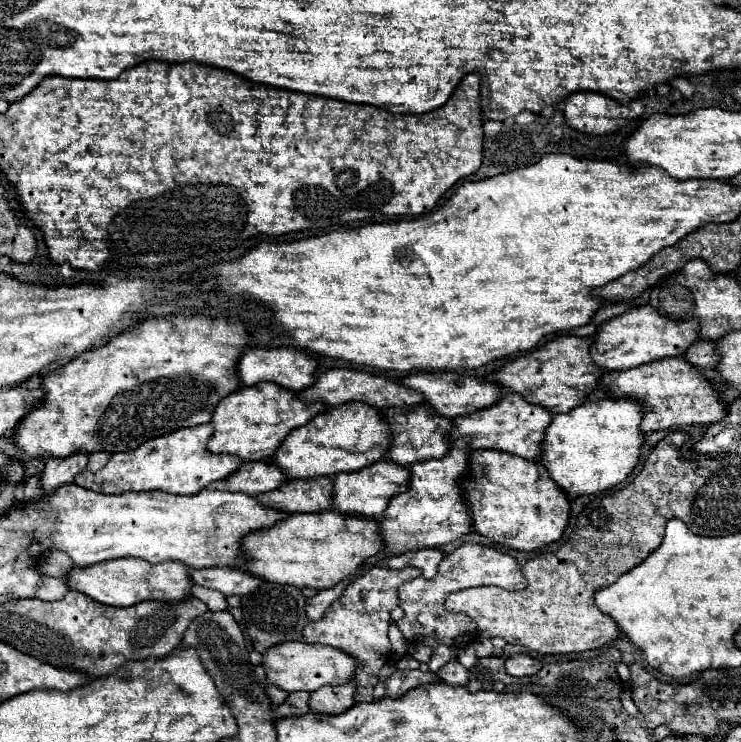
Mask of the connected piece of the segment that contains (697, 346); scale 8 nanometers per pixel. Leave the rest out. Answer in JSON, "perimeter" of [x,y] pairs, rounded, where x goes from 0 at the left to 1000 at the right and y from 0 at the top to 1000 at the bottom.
{"perimeter":[[[942,460],[931,465],[928,473],[923,476],[923,484],[939,497],[961,497],[961,489],[966,489],[964,460]]]}

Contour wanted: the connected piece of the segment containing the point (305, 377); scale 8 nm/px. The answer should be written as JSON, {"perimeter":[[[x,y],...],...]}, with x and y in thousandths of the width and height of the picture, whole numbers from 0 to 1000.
{"perimeter":[[[378,468],[378,470],[340,470],[332,473],[318,492],[318,505],[324,511],[324,519],[345,519],[354,513],[367,513],[378,522],[386,522],[397,530],[413,524],[424,513],[424,500],[426,500],[426,484],[418,478],[399,473],[394,468]]]}

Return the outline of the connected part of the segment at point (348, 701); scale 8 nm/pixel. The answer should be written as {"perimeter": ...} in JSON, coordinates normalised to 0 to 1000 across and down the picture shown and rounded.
{"perimeter":[[[464,920],[464,923],[437,923],[418,934],[418,958],[426,961],[464,961],[478,950],[478,934],[480,920]]]}

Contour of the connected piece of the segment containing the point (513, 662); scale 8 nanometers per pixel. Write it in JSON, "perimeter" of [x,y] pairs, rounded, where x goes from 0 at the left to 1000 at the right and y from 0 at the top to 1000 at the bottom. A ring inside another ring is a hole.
{"perimeter":[[[699,880],[683,888],[683,907],[691,912],[710,912],[710,910],[723,910],[729,904],[731,894],[710,880]]]}

